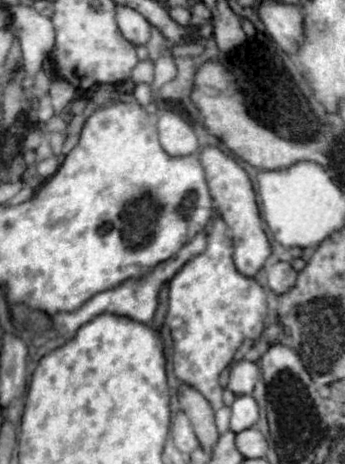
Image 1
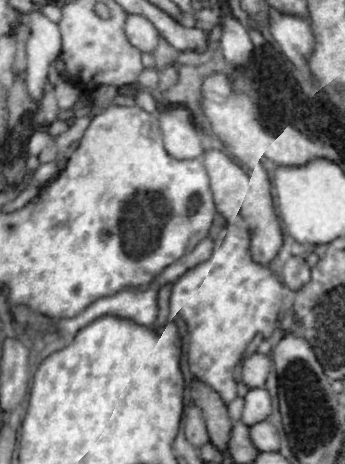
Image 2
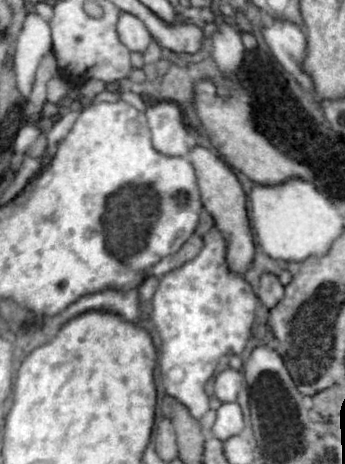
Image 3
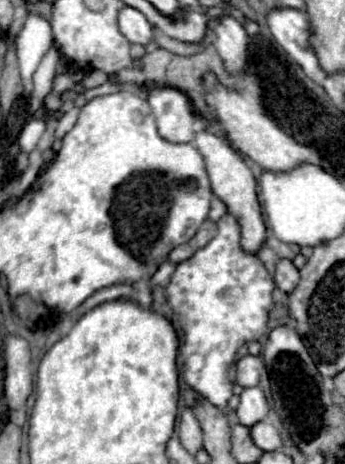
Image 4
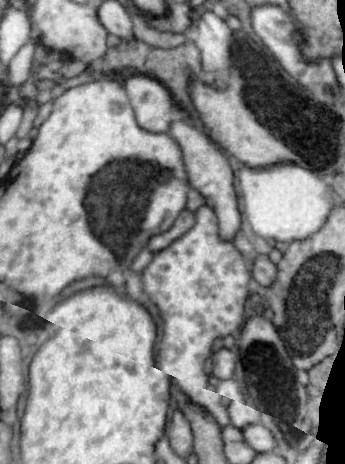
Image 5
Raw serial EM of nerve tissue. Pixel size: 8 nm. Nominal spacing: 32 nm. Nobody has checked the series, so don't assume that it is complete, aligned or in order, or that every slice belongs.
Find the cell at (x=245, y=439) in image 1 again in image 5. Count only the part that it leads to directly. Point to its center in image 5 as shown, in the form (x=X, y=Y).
(x=260, y=439)

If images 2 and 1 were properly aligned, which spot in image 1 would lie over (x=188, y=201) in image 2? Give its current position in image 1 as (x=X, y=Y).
(x=185, y=195)

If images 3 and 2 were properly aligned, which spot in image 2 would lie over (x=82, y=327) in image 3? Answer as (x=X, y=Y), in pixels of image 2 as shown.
(x=99, y=331)

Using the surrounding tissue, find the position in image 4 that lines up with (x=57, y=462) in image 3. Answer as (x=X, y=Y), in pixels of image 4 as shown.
(x=81, y=456)

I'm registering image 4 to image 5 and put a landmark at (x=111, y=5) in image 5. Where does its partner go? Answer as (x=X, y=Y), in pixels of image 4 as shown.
(x=132, y=15)

